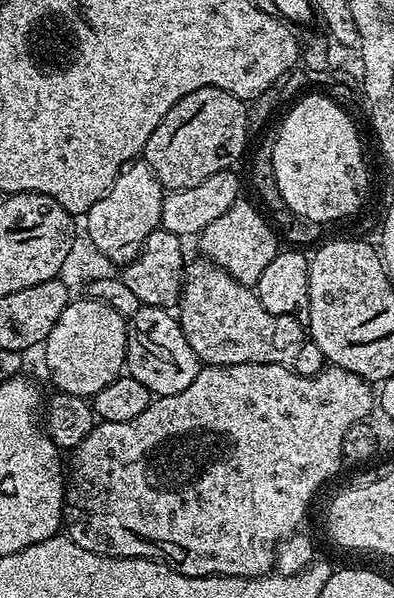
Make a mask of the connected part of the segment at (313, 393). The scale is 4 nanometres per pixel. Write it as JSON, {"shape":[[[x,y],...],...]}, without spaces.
{"shape":[[[240,364],[240,365],[207,365],[201,367],[200,373],[178,394],[156,396],[138,418],[130,422],[100,422],[82,438],[82,442],[71,453],[70,475],[66,480],[64,494],[64,518],[66,535],[82,550],[90,550],[103,556],[137,556],[143,560],[156,560],[159,564],[170,566],[183,576],[241,576],[254,578],[266,576],[273,571],[276,562],[276,547],[281,540],[295,533],[316,491],[339,470],[344,460],[342,438],[350,426],[369,419],[373,408],[374,388],[369,381],[363,380],[345,368],[328,366],[316,376],[299,376],[282,365]]]}

